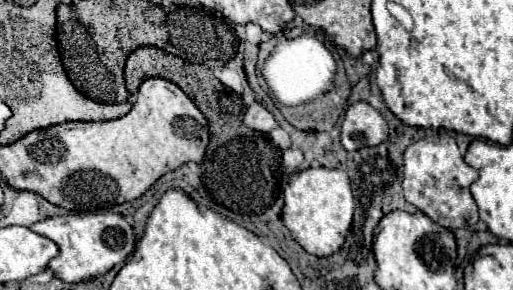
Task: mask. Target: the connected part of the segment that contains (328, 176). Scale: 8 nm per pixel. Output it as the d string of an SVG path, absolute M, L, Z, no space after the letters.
M305 168L289 178L285 188L283 222L291 230L293 238L315 256L331 256L339 252L353 220L353 190L349 176L343 170L329 168Z

